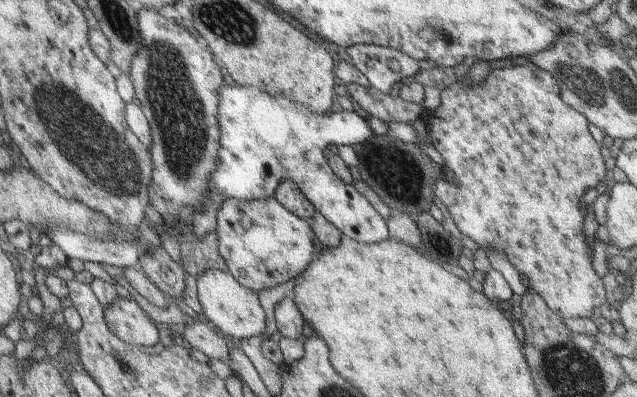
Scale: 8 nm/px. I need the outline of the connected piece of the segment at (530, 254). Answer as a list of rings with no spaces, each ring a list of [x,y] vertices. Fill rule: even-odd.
[[[529,63],[523,67],[505,67],[505,71],[495,68],[486,77],[483,87],[479,87],[479,103],[475,103],[475,87],[457,80],[439,92],[439,105],[430,111],[431,117],[425,125],[429,128],[429,139],[459,185],[434,180],[433,194],[448,210],[449,227],[455,233],[466,235],[479,249],[503,249],[517,273],[527,277],[528,287],[561,319],[592,318],[593,309],[606,303],[605,291],[591,267],[591,247],[583,237],[579,199],[603,179],[605,167],[599,145],[589,135],[585,117],[559,99],[559,89],[549,73]],[[523,123],[527,123],[527,139],[517,131]]]

